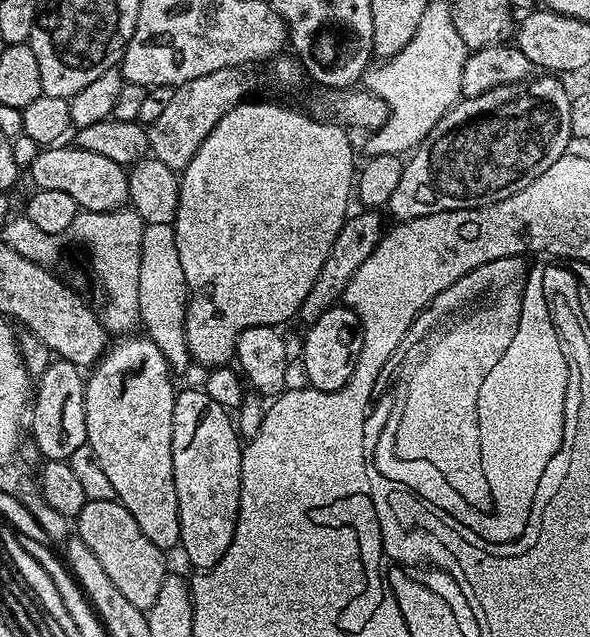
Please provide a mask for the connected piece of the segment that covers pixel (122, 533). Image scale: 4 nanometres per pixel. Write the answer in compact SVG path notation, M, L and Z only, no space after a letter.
M86 501L75 518L75 533L95 553L103 571L107 571L111 583L123 591L123 596L130 603L135 603L135 607L148 611L159 596L159 587L163 587L167 576L166 554L155 547L143 531L139 531L139 523L135 523L120 501Z

